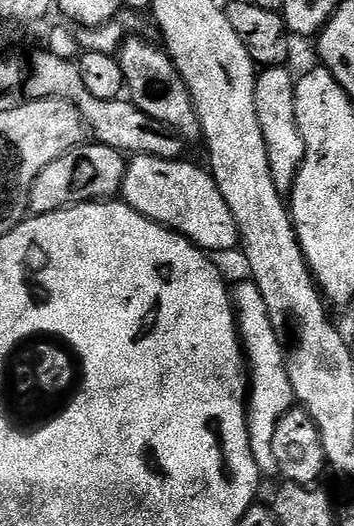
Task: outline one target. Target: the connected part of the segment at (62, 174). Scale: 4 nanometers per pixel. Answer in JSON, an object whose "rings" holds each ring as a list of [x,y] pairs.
{"rings":[[[95,141],[85,142],[79,147],[62,153],[58,161],[46,165],[28,194],[28,210],[32,215],[45,215],[60,211],[64,207],[76,207],[79,203],[108,201],[120,195],[124,183],[126,159],[123,154]]]}

